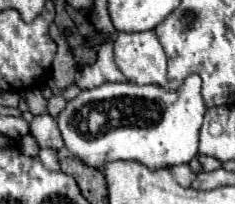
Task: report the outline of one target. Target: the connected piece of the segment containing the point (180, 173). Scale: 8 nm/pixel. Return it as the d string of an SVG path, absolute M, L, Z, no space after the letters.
M188 165L172 167L172 175L174 175L174 179L176 179L182 187L188 187L188 185L190 185L190 181L196 177L196 175L192 175L192 171L190 171L190 167L188 167Z

